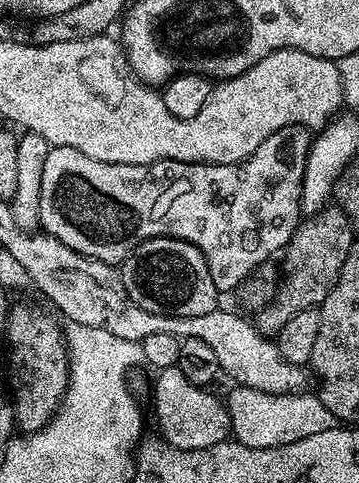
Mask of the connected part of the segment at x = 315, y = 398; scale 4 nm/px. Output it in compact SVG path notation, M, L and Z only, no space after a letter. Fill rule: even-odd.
M241 385L230 389L228 396L225 396L230 433L241 445L251 446L252 449L278 448L279 445L289 445L336 427L337 421L331 410L323 405L320 395L311 394L309 390L267 394L266 391Z

